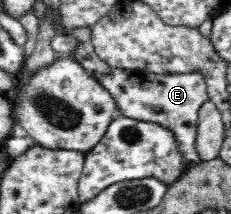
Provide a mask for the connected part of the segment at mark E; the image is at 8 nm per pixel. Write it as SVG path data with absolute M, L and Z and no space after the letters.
M116 68L108 75L97 73L96 79L111 93L116 106L122 114L143 122L159 123L169 129L177 141L186 171L199 168L205 162L199 157L197 142L198 112L208 100L208 90L203 75L189 74L153 74L143 70L125 70Z

